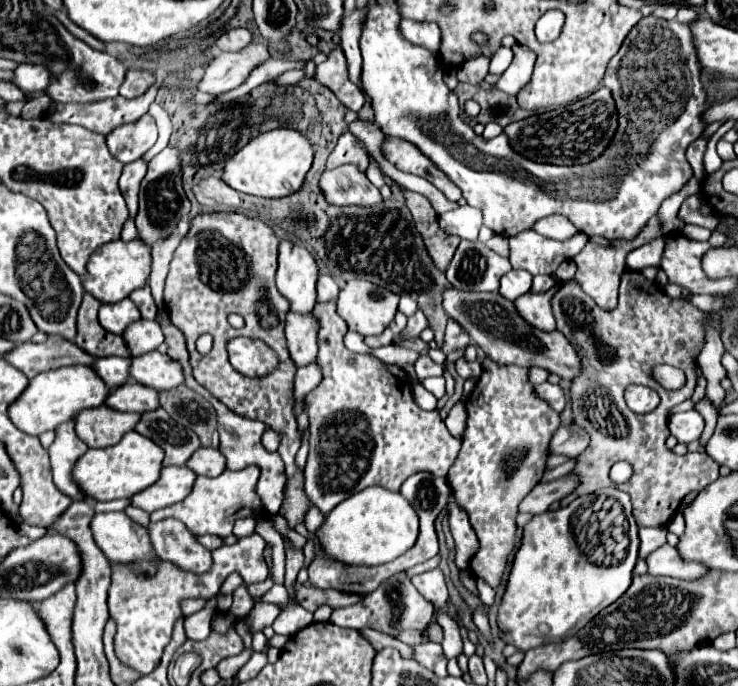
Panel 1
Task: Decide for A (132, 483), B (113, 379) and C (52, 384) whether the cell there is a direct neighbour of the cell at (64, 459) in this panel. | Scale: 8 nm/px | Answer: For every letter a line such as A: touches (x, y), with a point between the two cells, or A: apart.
A: touches (75, 480)
B: apart
C: touches (63, 422)

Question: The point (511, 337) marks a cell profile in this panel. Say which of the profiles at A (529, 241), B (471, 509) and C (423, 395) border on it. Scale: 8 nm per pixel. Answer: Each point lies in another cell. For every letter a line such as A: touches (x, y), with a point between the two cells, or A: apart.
A: apart
B: touches (505, 365)
C: apart

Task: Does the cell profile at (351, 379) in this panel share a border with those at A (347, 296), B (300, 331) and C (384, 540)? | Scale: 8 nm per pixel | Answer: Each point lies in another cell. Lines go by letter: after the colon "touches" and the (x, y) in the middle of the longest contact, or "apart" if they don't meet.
A: touches (341, 316)
B: touches (317, 334)
C: touches (360, 491)

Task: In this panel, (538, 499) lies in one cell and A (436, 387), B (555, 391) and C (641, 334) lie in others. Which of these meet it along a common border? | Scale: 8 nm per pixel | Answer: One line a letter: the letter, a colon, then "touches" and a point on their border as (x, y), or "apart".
A: apart
B: apart
C: touches (574, 487)

